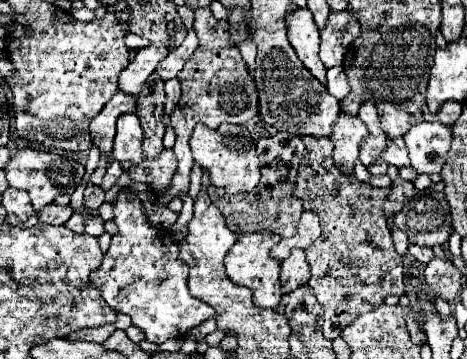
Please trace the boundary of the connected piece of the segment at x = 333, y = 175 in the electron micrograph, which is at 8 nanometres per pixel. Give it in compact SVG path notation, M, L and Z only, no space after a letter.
M302 138L308 154L304 156L296 182L296 196L304 200L304 208L314 210L320 216L322 236L306 250L306 258L312 270L308 286L314 290L320 306L324 308L324 336L328 340L338 338L340 330L348 326L358 316L376 310L386 296L402 296L404 294L404 274L402 274L402 258L394 250L394 242L390 238L390 230L386 226L386 216L382 212L382 204L390 192L390 188L372 188L356 178L348 180L332 162L332 142L324 138L312 140Z

